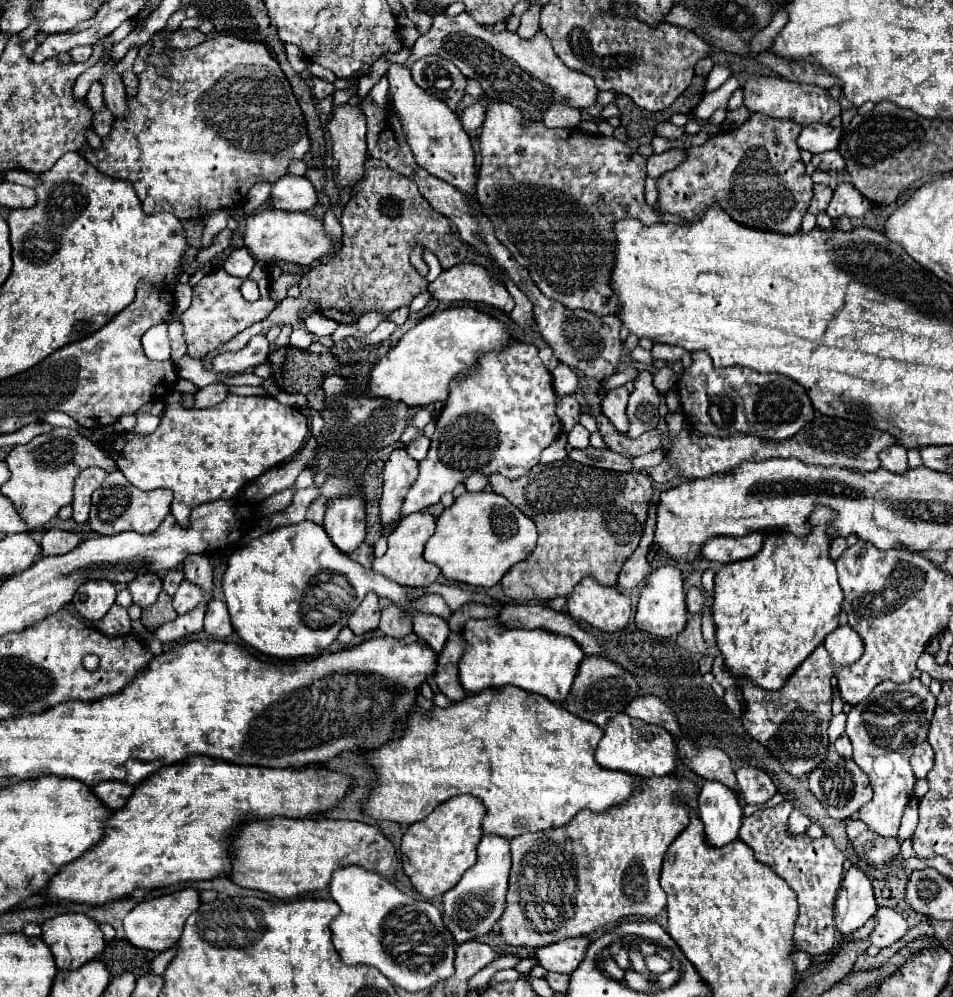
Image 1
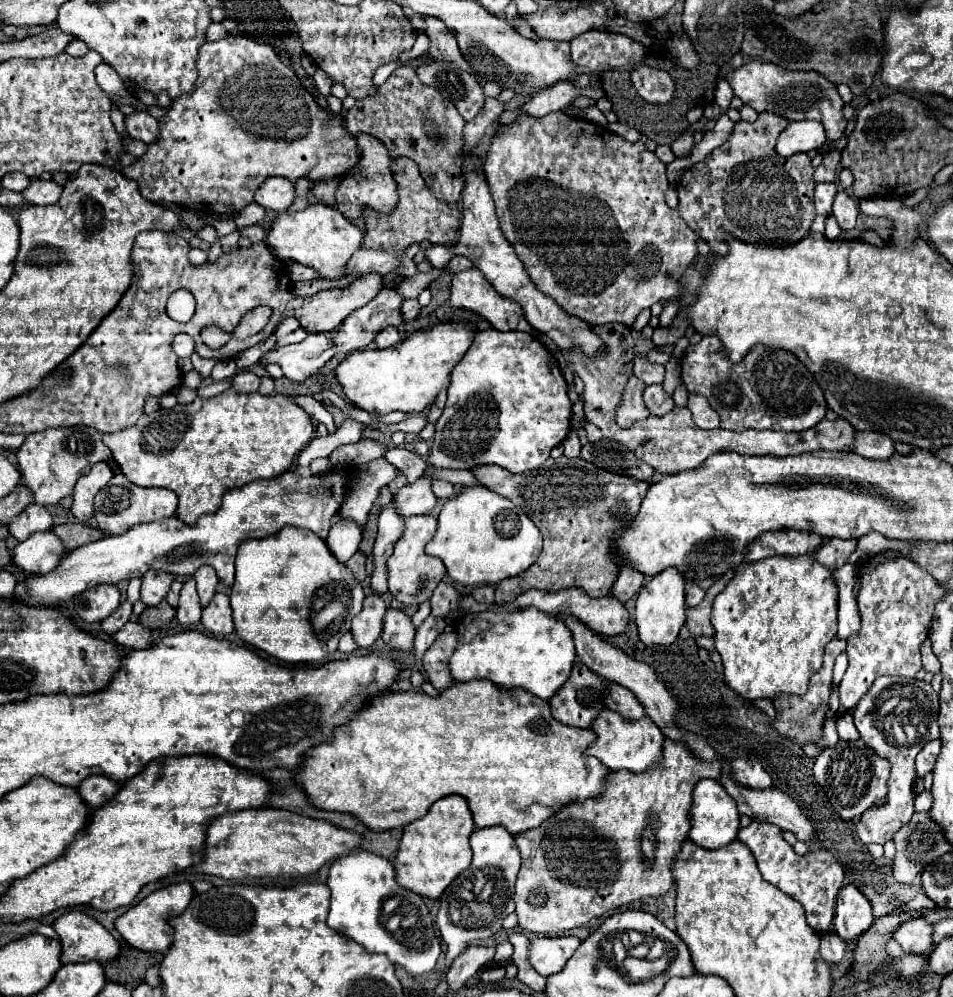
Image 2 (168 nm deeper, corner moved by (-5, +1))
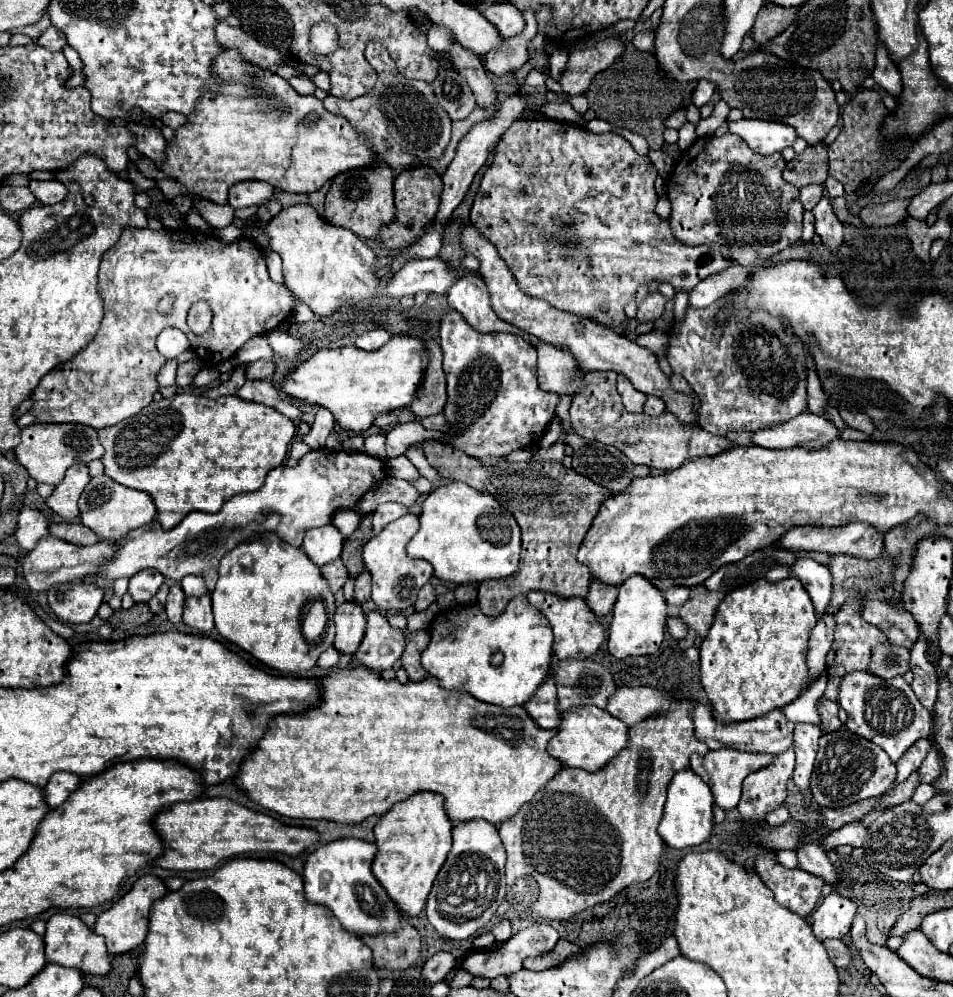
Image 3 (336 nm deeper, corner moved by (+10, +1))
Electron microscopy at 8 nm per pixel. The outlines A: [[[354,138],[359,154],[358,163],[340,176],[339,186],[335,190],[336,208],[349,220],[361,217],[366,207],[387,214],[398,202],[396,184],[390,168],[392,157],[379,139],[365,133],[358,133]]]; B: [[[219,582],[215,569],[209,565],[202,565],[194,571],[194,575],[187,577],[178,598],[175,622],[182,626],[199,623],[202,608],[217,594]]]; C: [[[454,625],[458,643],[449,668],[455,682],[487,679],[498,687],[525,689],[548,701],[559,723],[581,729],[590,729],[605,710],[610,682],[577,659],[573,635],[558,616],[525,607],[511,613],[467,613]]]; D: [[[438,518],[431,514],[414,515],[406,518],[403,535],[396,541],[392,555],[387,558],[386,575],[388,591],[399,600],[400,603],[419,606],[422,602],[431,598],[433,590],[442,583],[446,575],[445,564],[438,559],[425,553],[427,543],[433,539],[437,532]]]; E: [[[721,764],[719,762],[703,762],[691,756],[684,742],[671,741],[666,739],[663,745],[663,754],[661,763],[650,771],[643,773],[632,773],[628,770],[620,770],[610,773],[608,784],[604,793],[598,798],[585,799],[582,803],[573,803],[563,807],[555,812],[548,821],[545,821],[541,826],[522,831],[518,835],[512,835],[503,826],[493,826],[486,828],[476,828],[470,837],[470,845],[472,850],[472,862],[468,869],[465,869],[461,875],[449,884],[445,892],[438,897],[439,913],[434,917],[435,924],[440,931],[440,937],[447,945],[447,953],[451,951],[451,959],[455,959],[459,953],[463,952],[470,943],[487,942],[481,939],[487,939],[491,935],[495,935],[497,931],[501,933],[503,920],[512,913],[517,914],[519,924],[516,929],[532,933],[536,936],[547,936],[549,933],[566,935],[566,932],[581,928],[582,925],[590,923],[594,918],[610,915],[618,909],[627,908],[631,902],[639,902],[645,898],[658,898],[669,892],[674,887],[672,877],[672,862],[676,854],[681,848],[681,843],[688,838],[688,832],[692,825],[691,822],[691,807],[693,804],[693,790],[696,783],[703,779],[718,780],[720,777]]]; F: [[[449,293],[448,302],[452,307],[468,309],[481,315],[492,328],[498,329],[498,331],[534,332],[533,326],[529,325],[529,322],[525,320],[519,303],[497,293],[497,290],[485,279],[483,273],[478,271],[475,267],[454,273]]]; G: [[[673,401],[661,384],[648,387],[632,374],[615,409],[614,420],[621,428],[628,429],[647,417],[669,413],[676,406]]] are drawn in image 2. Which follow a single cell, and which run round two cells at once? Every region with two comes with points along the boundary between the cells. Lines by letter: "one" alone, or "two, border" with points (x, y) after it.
A: one
B: two, border (192, 575), (195, 581), (199, 604), (202, 607)
C: two, border (577, 659), (572, 666), (567, 680), (549, 701)
D: one
E: two, border (514, 835), (515, 845), (519, 851), (519, 868), (513, 894), (514, 911)
F: one
G: two, border (646, 386), (642, 392), (642, 399), (650, 415)

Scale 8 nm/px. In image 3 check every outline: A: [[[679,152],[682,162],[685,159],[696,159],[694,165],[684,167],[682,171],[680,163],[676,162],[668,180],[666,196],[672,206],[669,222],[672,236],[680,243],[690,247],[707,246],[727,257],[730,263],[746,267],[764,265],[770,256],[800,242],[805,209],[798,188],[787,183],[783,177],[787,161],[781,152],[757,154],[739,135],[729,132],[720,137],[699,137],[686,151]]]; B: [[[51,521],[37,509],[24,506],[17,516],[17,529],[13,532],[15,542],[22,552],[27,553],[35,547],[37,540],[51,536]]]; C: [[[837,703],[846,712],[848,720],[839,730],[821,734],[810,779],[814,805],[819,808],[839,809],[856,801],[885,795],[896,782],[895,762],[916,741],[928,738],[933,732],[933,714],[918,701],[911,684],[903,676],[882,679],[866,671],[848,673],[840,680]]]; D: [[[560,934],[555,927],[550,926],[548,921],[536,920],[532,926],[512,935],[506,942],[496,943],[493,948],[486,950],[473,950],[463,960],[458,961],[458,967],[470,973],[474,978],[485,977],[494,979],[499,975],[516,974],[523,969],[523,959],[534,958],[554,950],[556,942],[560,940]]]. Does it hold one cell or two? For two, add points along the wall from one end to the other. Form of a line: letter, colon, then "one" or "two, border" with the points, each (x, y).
A: one
B: one
C: two, border (843, 727), (869, 741), (873, 741), (894, 762)
D: one

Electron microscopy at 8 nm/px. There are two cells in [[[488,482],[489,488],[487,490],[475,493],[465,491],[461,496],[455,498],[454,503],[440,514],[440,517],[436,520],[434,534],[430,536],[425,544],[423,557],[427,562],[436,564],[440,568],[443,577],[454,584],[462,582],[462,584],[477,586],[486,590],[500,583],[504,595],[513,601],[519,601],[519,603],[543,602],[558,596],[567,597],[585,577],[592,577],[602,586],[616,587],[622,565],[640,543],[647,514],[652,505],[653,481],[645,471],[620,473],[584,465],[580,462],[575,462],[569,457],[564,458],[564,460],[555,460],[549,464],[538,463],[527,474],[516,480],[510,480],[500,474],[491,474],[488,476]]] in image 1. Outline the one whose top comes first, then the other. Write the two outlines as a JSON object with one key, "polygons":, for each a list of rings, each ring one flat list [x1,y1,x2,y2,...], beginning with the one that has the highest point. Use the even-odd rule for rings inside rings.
{"polygons":[[[569,457,549,464,538,463,516,480,491,474,488,482,491,491,504,496,537,526,539,536,534,553,522,563,515,564,499,582,504,595,519,603,567,597,585,577,592,577,602,586,616,587,622,565,640,543,652,505,653,481,645,471,620,473,584,465]],[[490,488,475,493,465,491,436,520,436,529,425,544,423,557,436,564,448,581,486,590,499,584,515,564,534,553,538,536,534,521,504,496]]]}

